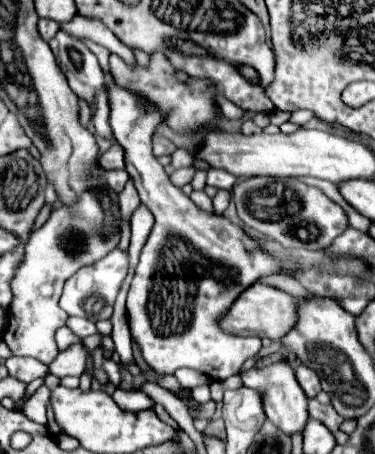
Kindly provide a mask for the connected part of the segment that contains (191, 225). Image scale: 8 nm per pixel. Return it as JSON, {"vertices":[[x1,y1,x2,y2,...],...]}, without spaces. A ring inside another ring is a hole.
{"vertices":[[109,82,107,86,111,100,111,118,115,140,125,148,125,168,135,180,141,202,153,212,155,226,147,238,147,244,141,250,141,260,137,264,129,294,127,294,127,316,133,342,139,346,143,360,157,370,159,374,173,374,177,368,193,368,207,374,213,380,225,380,233,374,239,374,241,366,261,350,261,338,229,336,221,332,217,318,229,308,231,300,239,296,247,286,257,282,261,276,279,274,279,264,263,252,257,242,253,242,239,226,231,224,225,216,203,214,195,204,173,186,163,166,151,152,151,136,155,126,161,124,161,114,155,106,139,100,131,92]]}

